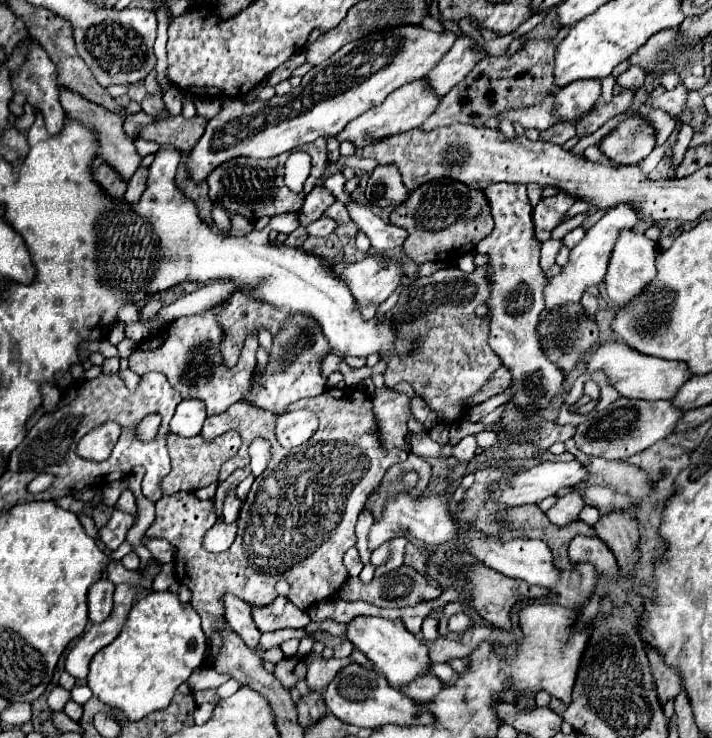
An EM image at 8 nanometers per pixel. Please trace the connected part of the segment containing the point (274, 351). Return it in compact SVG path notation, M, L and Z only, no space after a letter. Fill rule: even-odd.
M289 316L285 328L277 336L273 336L267 368L263 370L263 374L259 372L259 368L255 368L253 384L243 400L273 414L283 414L285 406L289 406L291 402L319 396L327 390L327 378L321 376L319 358L327 356L329 352L331 346L327 344L325 334L321 332L321 328L317 328L317 322L311 316Z

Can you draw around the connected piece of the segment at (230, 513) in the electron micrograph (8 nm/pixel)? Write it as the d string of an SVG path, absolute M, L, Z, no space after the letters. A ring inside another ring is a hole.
M231 490L227 496L225 496L225 502L223 502L223 518L225 522L233 522L237 518L237 512L241 508L241 500L237 498L235 490Z

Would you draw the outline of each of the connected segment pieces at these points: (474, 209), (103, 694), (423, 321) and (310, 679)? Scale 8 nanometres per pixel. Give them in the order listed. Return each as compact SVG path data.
M439 178L421 184L409 194L403 204L399 204L389 214L389 222L409 232L409 238L403 244L403 252L415 264L455 264L455 260L469 254L477 246L477 242L481 242L493 230L491 208L487 204L487 198L483 196L483 190L467 188L465 184L455 180L449 182L449 178Z
M151 592L133 604L121 634L93 656L89 664L87 686L107 706L123 710L129 720L141 720L149 712L169 706L179 684L183 684L191 672L203 664L203 652L205 634L201 630L201 616L193 610L193 606L181 604L179 598L171 592Z
M441 268L433 272L427 278L417 278L411 282L409 288L403 290L397 304L389 310L393 328L397 334L395 340L395 352L381 356L387 362L387 370L383 374L385 384L391 388L399 382L409 382L413 390L427 402L431 410L437 412L439 420L455 422L461 416L461 400L473 396L473 392L481 390L481 386L487 382L487 378L501 366L499 356L489 348L489 316L479 318L475 316L475 308L479 304L485 304L489 298L489 282L485 268L475 268L475 272L465 274L459 268Z
M309 654L309 664L307 664L307 684L309 684L309 688L313 688L319 694L325 694L327 684L347 664L351 664L349 658L345 658L345 660L337 660L337 658L325 660L323 656Z

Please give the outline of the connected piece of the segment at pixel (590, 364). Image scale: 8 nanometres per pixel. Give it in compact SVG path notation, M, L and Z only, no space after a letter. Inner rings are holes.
M621 340L601 344L587 360L587 374L601 370L611 386L625 398L641 398L641 400L669 400L683 386L687 378L691 378L687 366L683 362L671 362L663 358L653 358L635 352L633 348L625 348Z

